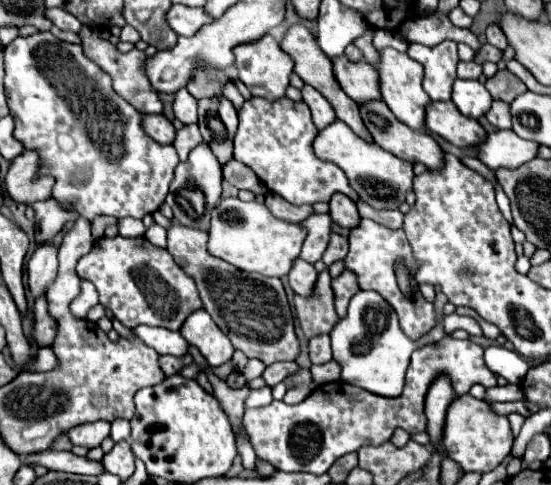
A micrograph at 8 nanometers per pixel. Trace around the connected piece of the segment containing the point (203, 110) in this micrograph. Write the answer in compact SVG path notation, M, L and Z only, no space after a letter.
M227 98L199 100L199 130L221 166L233 160L233 138L237 132L237 110Z

